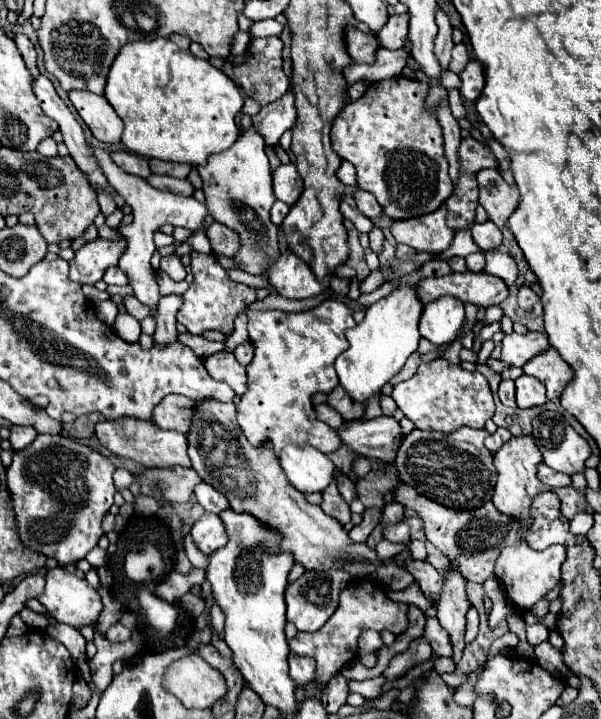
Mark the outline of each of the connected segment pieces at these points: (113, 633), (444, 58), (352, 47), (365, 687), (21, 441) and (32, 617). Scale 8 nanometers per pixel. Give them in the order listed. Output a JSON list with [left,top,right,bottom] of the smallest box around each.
[[107,623,131,641],[435,7,453,69],[345,27,379,63],[349,677,385,699],[9,425,39,451],[19,609,49,629]]

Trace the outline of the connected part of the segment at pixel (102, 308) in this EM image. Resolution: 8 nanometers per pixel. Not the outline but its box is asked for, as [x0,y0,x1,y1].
[95,299,117,327]

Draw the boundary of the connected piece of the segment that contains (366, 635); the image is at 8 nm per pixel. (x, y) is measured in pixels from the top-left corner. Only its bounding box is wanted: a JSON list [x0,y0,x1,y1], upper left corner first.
[359,629,383,655]

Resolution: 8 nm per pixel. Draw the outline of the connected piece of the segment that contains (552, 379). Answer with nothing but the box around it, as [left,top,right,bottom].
[523,347,573,399]

